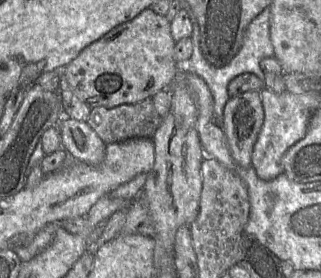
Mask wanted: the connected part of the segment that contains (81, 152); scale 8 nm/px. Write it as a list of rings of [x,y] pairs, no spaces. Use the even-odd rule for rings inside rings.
[[[63,116],[56,125],[59,128],[59,130],[62,124],[64,124],[65,126],[70,126],[71,129],[69,149],[67,149],[64,145],[64,148],[66,149],[67,153],[72,155],[76,160],[85,162],[90,165],[99,165],[104,160],[106,153],[106,143],[98,136],[98,134],[92,129],[91,126],[89,126],[89,124],[86,121],[80,121],[69,116]],[[74,128],[80,130],[84,135],[85,141],[82,146],[78,146],[74,139]]]

